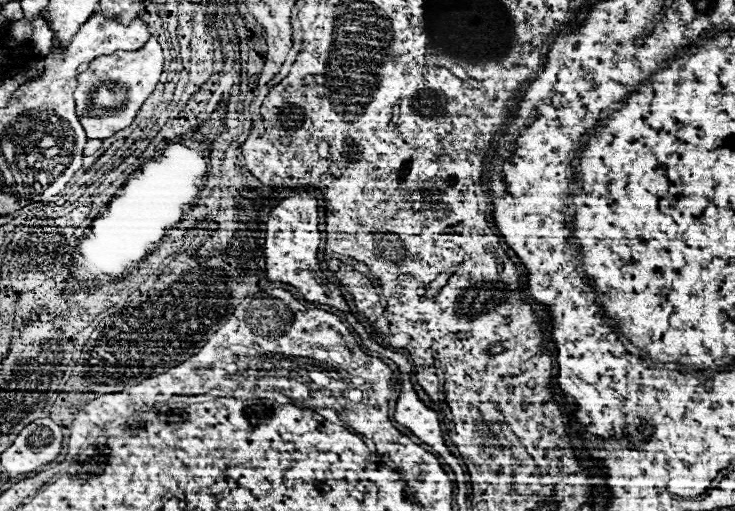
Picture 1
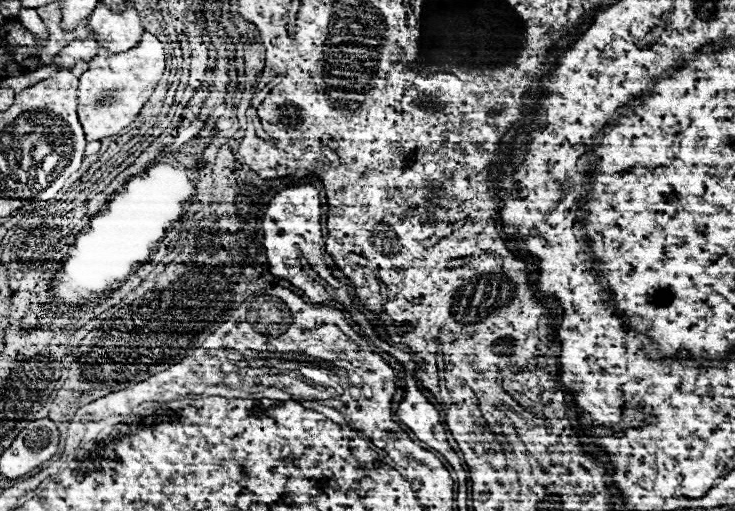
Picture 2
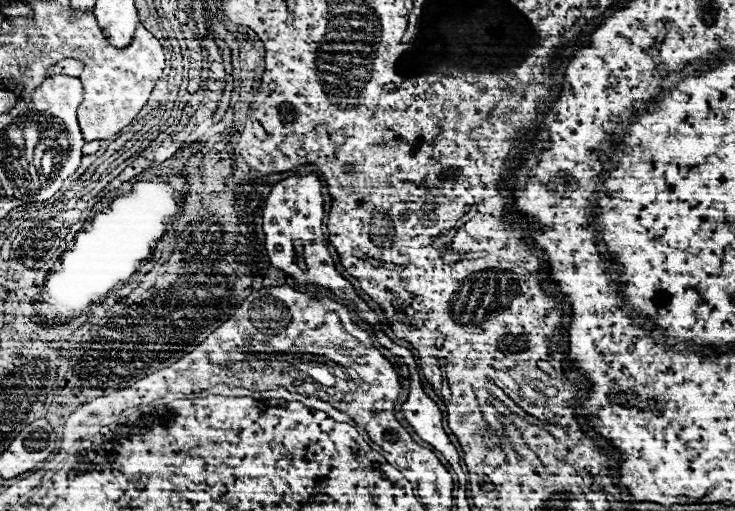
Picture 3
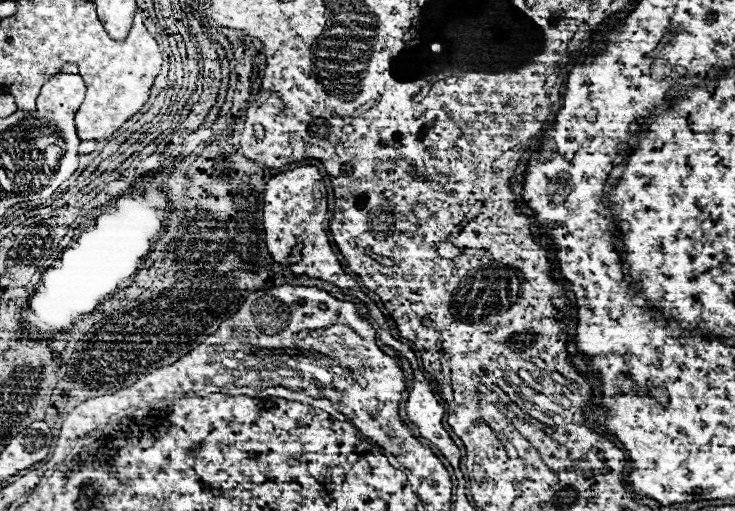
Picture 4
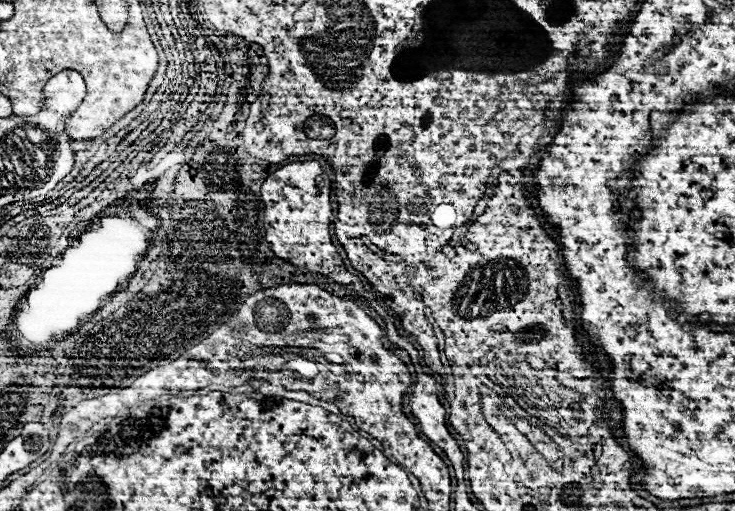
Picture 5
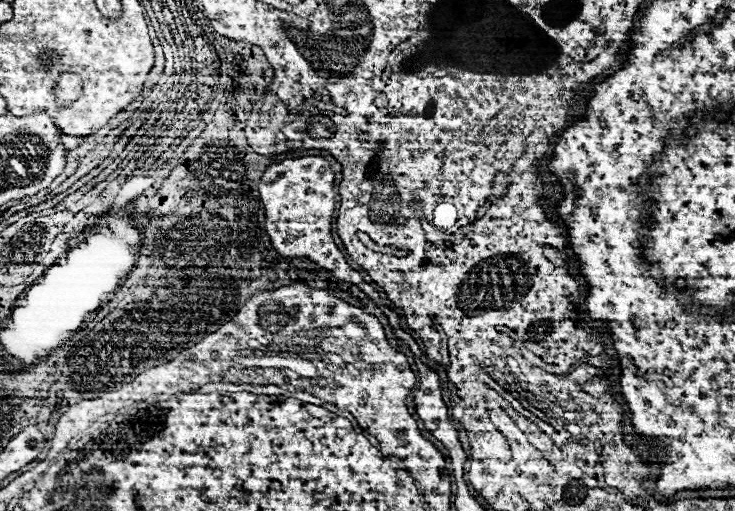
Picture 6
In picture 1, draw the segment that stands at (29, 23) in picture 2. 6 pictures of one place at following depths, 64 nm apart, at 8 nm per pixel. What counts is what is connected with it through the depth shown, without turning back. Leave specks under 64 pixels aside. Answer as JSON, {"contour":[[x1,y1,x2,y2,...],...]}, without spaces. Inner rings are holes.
{"contour":[[36,18,34,22,34,36,32,36,32,46,36,46,36,54,46,56,52,48,52,30,48,30,46,22,42,18]]}

